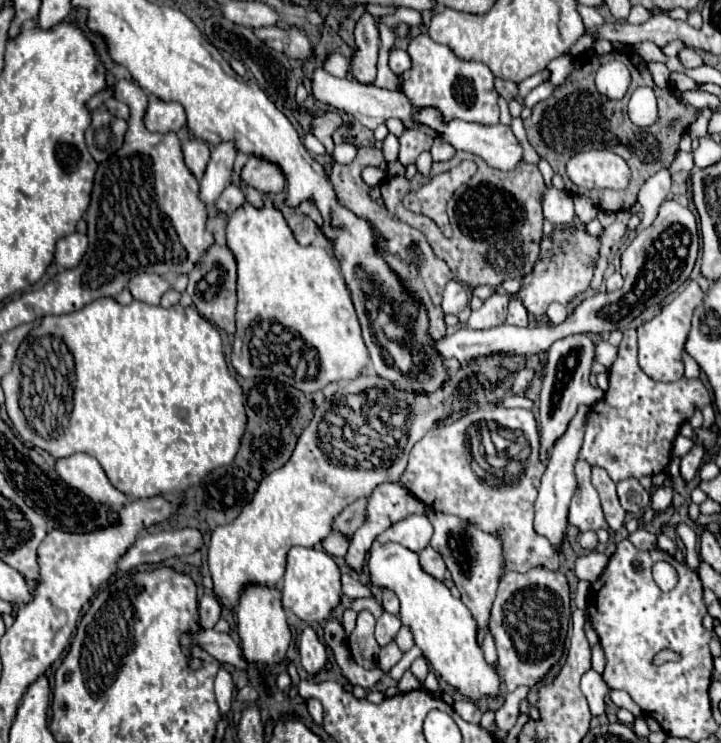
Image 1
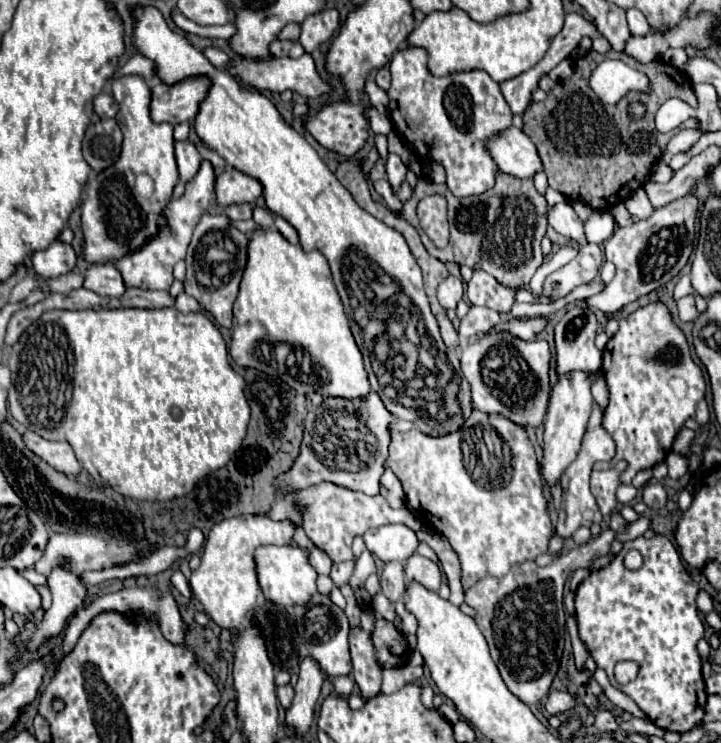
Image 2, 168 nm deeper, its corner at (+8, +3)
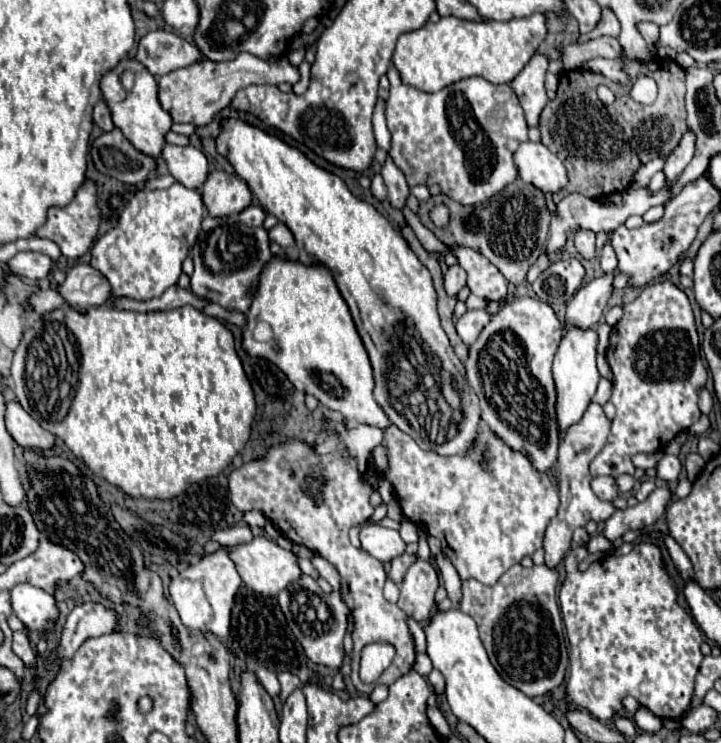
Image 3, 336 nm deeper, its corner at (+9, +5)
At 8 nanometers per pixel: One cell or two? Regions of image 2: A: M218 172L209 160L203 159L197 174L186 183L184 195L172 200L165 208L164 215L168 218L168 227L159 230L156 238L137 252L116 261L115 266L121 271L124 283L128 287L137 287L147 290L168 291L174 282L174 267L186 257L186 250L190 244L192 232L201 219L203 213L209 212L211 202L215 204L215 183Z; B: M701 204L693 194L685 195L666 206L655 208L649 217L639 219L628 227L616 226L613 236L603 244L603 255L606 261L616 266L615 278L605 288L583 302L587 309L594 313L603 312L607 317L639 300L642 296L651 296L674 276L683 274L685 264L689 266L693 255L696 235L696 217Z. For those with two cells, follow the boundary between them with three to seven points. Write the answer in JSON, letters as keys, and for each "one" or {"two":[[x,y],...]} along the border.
{"A":"one","B":"one"}

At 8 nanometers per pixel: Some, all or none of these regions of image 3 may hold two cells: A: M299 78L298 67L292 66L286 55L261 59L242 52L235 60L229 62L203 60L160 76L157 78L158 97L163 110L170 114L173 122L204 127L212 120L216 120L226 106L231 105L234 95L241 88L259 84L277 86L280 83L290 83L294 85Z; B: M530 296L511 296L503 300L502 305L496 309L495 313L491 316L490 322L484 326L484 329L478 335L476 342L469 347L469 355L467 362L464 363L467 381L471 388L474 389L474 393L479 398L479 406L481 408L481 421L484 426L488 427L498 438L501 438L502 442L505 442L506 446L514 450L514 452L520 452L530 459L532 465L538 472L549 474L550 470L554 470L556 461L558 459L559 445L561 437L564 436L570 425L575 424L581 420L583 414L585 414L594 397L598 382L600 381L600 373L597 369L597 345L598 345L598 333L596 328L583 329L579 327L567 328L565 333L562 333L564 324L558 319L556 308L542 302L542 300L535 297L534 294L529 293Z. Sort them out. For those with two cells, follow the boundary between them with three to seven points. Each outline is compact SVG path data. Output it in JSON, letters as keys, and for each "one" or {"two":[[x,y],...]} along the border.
{"A":"one","B":{"two":[[563,334],[557,345],[551,367],[556,393],[555,415],[560,437]]}}

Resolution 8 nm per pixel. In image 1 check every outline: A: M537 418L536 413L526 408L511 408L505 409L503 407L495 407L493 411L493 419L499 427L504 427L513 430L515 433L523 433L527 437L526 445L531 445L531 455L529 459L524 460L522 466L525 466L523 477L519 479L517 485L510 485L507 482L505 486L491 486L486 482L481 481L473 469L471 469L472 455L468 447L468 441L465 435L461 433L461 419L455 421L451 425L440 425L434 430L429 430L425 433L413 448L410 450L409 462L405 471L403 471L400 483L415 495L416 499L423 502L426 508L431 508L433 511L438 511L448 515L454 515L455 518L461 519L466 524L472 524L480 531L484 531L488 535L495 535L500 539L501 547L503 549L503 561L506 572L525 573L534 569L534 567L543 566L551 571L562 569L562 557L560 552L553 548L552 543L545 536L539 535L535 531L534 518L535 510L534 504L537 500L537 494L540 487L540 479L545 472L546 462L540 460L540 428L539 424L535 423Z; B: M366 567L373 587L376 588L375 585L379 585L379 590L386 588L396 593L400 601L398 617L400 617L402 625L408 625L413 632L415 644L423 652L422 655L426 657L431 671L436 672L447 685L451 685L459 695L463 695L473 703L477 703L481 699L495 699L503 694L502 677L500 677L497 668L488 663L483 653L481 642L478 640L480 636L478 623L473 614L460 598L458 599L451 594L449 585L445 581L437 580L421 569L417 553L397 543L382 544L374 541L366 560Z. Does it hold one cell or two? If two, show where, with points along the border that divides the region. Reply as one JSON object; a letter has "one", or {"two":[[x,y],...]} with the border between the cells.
{"A":"one","B":"one"}

